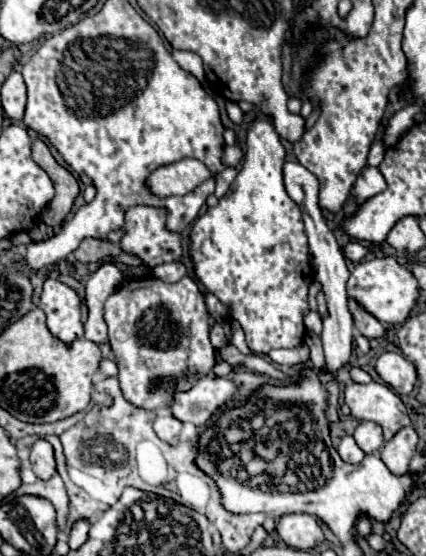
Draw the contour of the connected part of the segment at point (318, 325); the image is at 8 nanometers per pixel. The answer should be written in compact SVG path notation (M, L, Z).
M308 312L308 314L304 316L304 326L306 326L308 330L320 334L320 332L322 332L322 318L320 318L320 314L318 314L318 312Z

